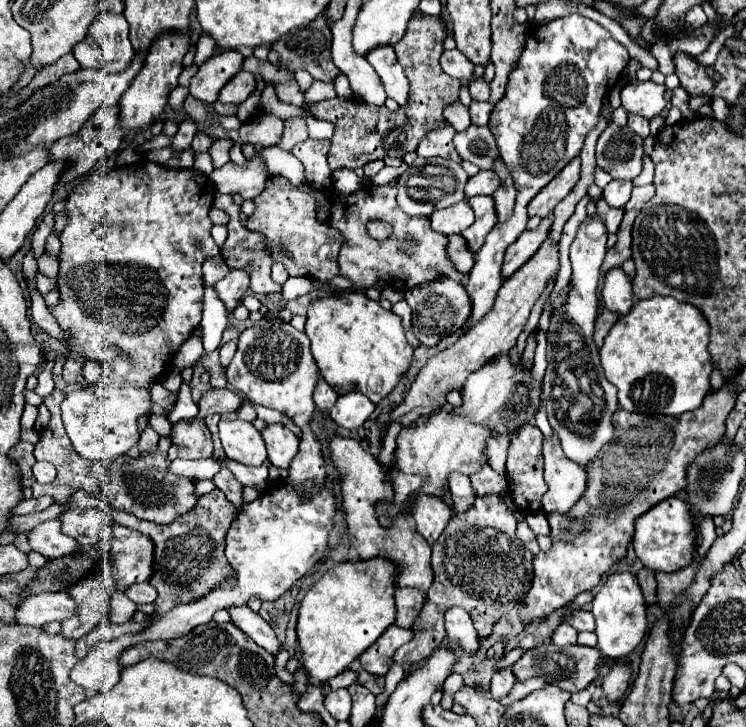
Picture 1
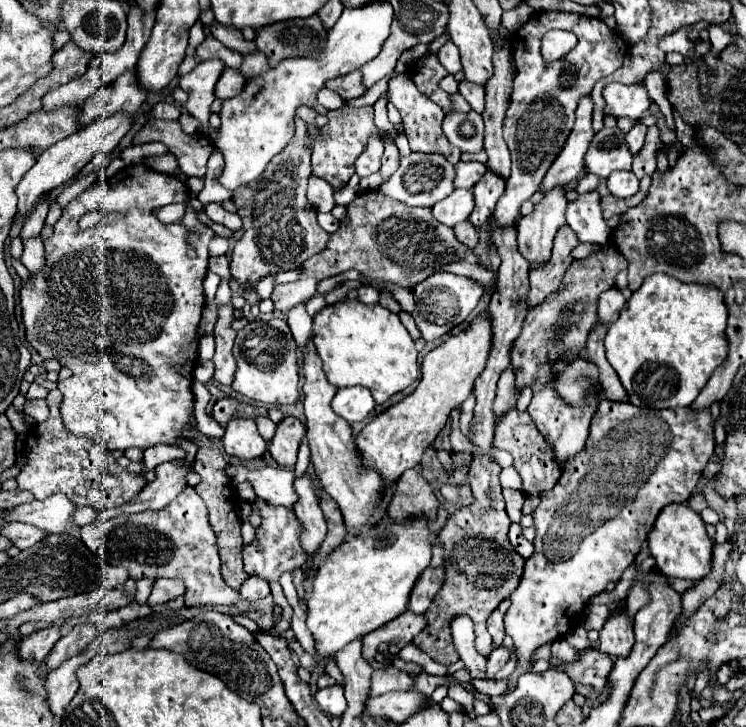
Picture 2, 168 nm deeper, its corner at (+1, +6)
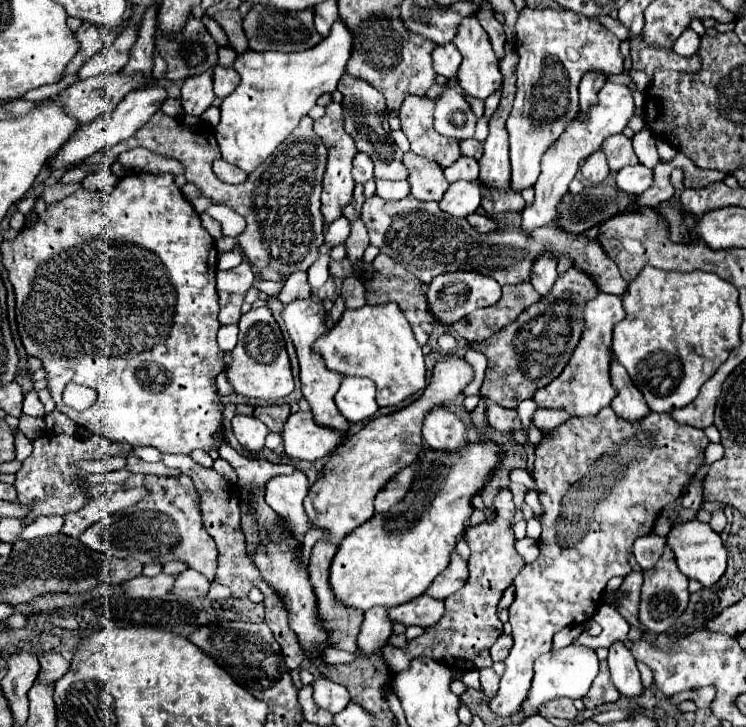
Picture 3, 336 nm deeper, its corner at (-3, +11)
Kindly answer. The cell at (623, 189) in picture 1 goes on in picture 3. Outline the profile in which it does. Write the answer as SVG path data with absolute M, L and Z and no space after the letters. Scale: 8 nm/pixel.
M629 165L623 167L617 173L617 187L633 193L633 195L641 195L643 191L647 191L653 185L653 169L645 167L645 165Z

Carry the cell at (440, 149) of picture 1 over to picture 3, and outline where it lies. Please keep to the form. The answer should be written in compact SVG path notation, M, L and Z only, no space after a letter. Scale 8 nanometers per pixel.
M409 95L397 117L401 119L401 131L407 135L413 153L427 157L441 167L449 167L461 155L459 141L451 141L451 137L443 137L433 129L433 107L435 103L431 99Z

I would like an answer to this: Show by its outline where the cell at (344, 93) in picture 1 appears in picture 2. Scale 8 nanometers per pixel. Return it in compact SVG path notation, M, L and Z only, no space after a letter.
M323 88L323 90L317 94L317 102L319 102L321 106L325 106L327 110L331 110L331 108L339 108L339 106L345 104L345 100L339 98L335 92L331 92L329 88Z

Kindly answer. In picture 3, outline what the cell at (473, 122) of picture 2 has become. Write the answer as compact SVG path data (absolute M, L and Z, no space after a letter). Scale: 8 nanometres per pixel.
M447 83L441 95L435 99L435 113L433 113L435 131L445 137L463 141L473 137L475 123L477 117L473 115L469 103L465 101L465 95L459 93L451 83Z

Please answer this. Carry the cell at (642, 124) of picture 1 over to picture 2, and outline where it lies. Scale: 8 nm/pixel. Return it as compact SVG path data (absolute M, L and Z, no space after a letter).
M635 122L635 126L627 132L627 144L629 144L629 150L633 154L637 154L643 146L643 140L645 140L645 134L647 134L647 126L641 124L641 122Z

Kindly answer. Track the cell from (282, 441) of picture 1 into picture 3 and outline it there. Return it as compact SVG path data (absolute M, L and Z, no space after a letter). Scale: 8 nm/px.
M299 411L289 415L281 435L287 455L303 461L319 461L327 457L347 437L345 431L317 425L311 411Z

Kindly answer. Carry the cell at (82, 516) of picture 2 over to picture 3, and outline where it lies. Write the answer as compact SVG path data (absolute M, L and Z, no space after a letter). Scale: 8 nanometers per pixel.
M53 515L53 517L39 517L35 519L33 523L29 523L23 533L19 535L19 541L29 541L29 539L35 539L35 537L41 537L41 535L53 535L53 533L59 533L63 525L63 519L59 515Z

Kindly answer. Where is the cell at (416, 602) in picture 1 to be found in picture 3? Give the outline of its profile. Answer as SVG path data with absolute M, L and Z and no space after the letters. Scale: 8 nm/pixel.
M453 553L449 567L439 577L435 577L435 581L427 589L427 595L435 599L447 599L465 585L467 577L469 577L467 561L459 553Z

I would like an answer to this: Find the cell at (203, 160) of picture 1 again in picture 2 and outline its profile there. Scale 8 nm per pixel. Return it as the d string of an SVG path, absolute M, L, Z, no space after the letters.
M205 60L199 62L189 74L185 74L179 82L179 86L189 94L187 110L191 116L195 116L205 128L208 128L208 137L215 141L218 129L209 127L209 114L211 114L211 102L215 100L215 84L223 72L225 64L221 60Z

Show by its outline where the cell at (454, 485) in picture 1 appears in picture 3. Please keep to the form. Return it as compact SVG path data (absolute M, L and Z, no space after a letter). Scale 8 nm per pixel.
M435 407L423 421L423 439L433 449L459 449L465 441L463 421L447 407Z

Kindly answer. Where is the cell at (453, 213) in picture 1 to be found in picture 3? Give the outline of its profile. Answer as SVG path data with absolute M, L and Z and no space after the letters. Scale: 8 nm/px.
M457 181L451 183L439 201L441 209L453 217L467 217L479 209L479 183Z

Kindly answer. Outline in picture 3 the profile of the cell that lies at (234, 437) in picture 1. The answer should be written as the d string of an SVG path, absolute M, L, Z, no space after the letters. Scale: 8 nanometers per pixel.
M235 415L233 421L231 421L231 425L233 425L233 433L235 433L237 441L247 451L259 453L265 447L265 437L267 437L269 429L257 417L251 417L251 415Z

